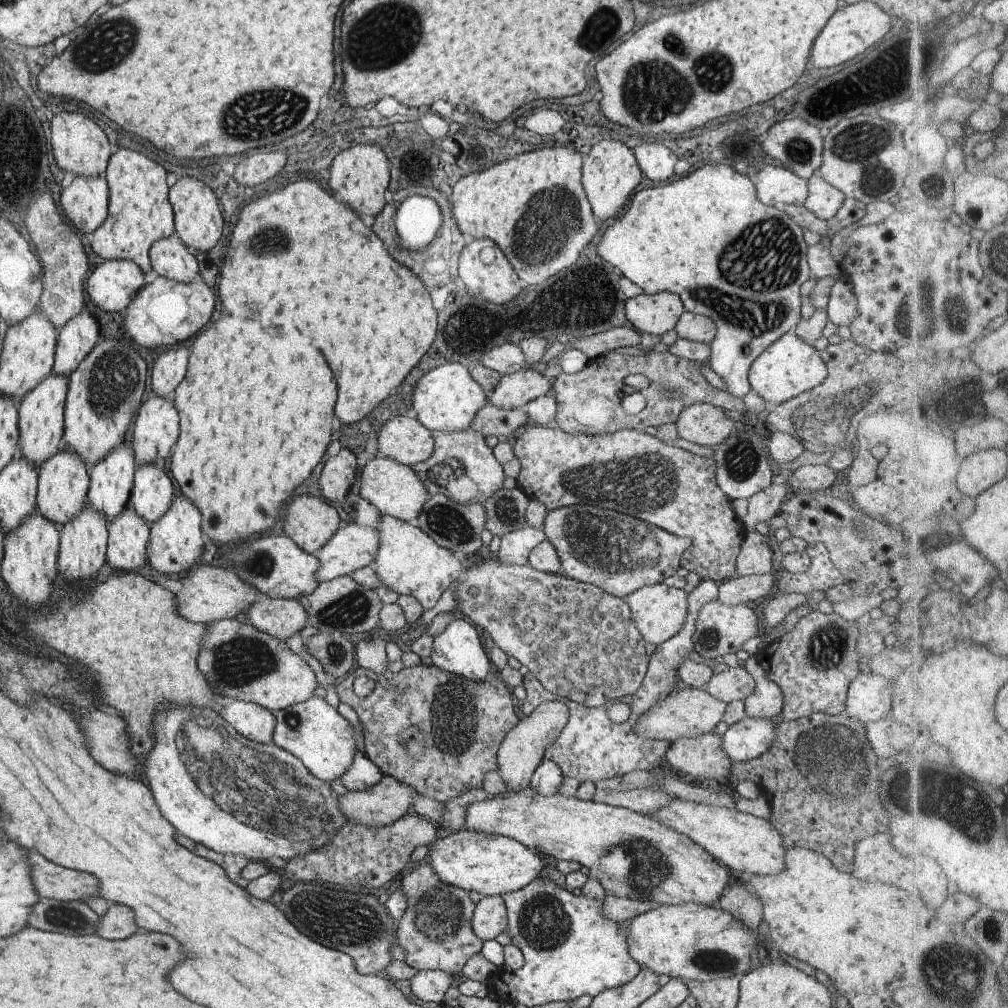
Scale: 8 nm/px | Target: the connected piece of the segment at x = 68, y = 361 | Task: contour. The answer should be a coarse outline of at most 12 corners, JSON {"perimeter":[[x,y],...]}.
{"perimeter":[[87,308],[59,330],[53,374],[68,377],[100,341]]}

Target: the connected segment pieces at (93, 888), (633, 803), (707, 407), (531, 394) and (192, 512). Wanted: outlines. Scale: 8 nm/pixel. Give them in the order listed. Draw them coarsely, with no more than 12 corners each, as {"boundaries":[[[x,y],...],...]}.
{"boundaries":[[[28,852],[32,885],[41,899],[99,896],[87,871],[66,869]],[[595,788],[592,799],[647,814],[677,798],[663,791]],[[684,408],[679,437],[711,447],[738,426],[722,408]],[[540,367],[503,375],[486,402],[519,409],[551,393]],[[183,496],[148,525],[146,562],[179,578],[199,564],[199,511]]]}

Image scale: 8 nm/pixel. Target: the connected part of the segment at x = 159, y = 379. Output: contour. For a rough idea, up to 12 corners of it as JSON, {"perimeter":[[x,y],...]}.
{"perimeter":[[177,345],[155,358],[153,396],[171,399],[185,376],[186,349]]}

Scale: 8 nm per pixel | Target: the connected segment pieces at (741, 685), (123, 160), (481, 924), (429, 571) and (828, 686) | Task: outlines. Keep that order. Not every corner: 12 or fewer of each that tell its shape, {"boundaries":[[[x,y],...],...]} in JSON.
{"boundaries":[[[740,668],[711,675],[703,689],[724,703],[742,701],[754,687]],[[118,145],[103,172],[107,216],[89,246],[151,272],[174,233],[165,170]],[[500,895],[474,906],[470,927],[483,942],[505,931]],[[381,515],[383,587],[437,604],[465,571],[419,528]],[[812,610],[755,657],[785,721],[845,710],[855,621]]]}

